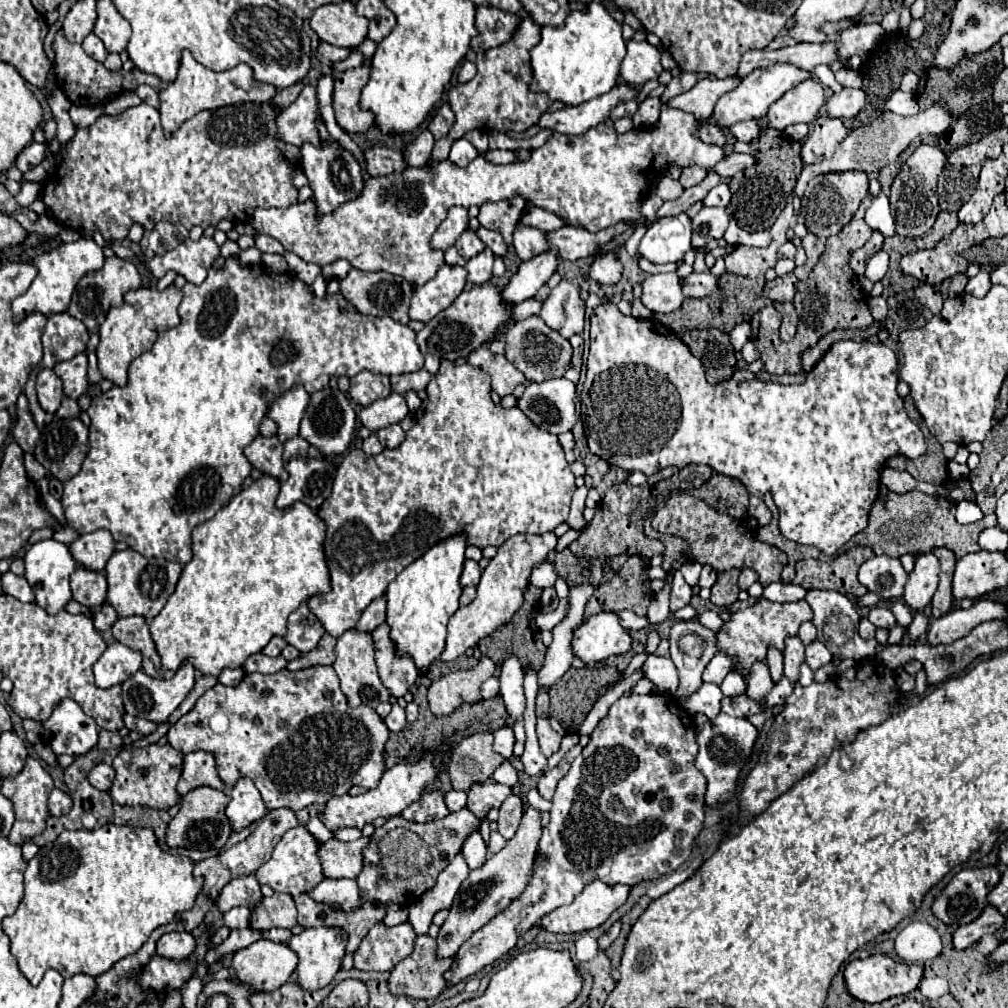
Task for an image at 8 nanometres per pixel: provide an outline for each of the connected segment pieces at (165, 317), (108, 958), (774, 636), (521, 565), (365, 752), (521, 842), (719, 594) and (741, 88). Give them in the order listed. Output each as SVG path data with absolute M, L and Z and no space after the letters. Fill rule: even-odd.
M170 285L164 291L152 289L152 287L140 287L136 291L126 293L124 305L112 307L98 331L100 343L98 343L96 355L98 355L98 369L102 377L110 379L118 387L124 387L128 381L128 365L132 363L132 359L152 349L160 331L166 331L180 323L180 315L178 315L180 299L182 299L182 293L176 285Z
M106 825L98 829L64 831L56 841L42 847L24 871L24 899L14 915L4 917L2 929L12 941L12 955L18 959L22 975L38 985L48 969L60 971L62 977L78 973L102 975L116 961L136 953L150 933L174 919L176 913L188 911L202 889L202 879L192 875L194 863L178 853L166 853L158 847L150 829Z
M758 599L754 605L732 613L730 619L722 623L722 629L716 633L716 647L718 653L738 657L738 663L732 667L732 671L738 671L744 677L748 677L750 667L756 661L766 663L768 647L776 647L778 651L784 651L784 641L788 637L798 635L798 627L810 619L812 619L812 611L804 599L794 603L772 603L768 599Z
M550 531L542 535L514 535L504 545L498 547L496 557L482 571L480 583L476 587L476 599L470 605L460 607L450 617L448 641L444 653L440 655L440 661L454 661L456 657L464 655L466 649L476 647L480 639L492 635L498 627L506 625L512 619L512 615L520 609L524 601L524 591L530 583L532 569L546 559L546 555L556 547L556 541L558 537Z
M318 665L306 671L282 669L272 675L250 673L238 687L216 683L168 729L166 737L168 743L184 755L192 751L212 753L216 771L226 787L234 787L238 779L250 777L268 811L280 807L300 811L314 803L324 805L330 797L344 795L354 785L374 789L384 773L384 743L388 741L388 733L388 727L372 707L348 707L334 669L330 665ZM214 713L228 717L228 729L224 733L214 733L210 729L208 721Z
M528 807L524 811L522 823L516 831L516 835L504 845L504 849L500 849L494 857L490 857L482 867L470 871L468 879L464 879L464 883L460 885L454 903L450 907L450 913L444 921L444 925L440 927L440 933L436 937L436 957L444 959L444 957L454 957L458 947L470 939L470 935L478 929L482 929L494 915L498 915L500 911L504 911L512 901L516 901L522 891L526 889L526 885L532 879L532 867L534 867L534 853L538 849L538 839L542 835L542 825L540 825L540 811Z
M730 569L724 573L718 573L718 581L712 587L712 595L710 601L718 607L728 607L730 603L734 603L738 599L738 569Z
M782 63L782 65L772 65L766 69L754 69L748 77L742 79L742 83L734 89L728 91L726 95L720 97L720 101L714 107L712 113L712 121L720 127L732 127L740 121L748 121L748 119L758 119L758 117L766 117L768 107L780 99L786 91L790 91L794 85L798 85L800 81L812 77L812 73L808 71L798 71L798 67L790 67L790 63Z

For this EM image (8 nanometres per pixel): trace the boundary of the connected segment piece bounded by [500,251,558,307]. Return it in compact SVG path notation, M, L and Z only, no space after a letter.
M556 251L542 253L530 261L520 263L518 271L510 277L508 285L502 289L502 303L504 305L518 305L538 293L538 289L552 277L556 271Z

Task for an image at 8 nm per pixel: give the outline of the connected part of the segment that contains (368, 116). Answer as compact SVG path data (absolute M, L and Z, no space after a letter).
M356 67L344 73L334 73L334 93L332 107L336 113L336 123L346 133L366 133L374 125L374 115L358 107L360 91L368 83L370 67Z

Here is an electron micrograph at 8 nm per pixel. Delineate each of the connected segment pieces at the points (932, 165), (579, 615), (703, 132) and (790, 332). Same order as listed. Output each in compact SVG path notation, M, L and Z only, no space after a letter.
M920 145L910 159L900 167L900 173L896 175L890 191L890 209L894 213L896 221L896 233L904 237L918 237L924 235L936 221L936 215L940 213L938 197L936 197L936 181L942 173L942 167L946 163L946 155L938 145Z
M590 585L570 587L570 609L566 617L552 629L552 643L546 649L546 661L538 671L538 691L554 685L570 669L572 657L568 657L568 639L572 637L574 629L582 625L584 607L592 597L592 591L594 587Z
M706 125L706 127L698 127L698 133L696 133L702 141L706 141L706 143L714 143L714 145L720 145L720 147L724 147L726 145L726 135L722 133L722 129L720 127L716 127L716 125Z
M774 303L774 307L780 311L782 315L782 323L780 323L780 339L782 341L790 341L796 333L796 325L798 325L798 315L794 311L792 303Z

